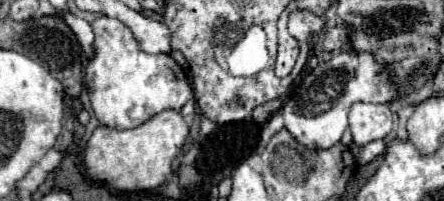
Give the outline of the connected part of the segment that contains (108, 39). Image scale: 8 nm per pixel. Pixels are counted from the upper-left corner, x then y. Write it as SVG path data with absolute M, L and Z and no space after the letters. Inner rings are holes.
M99 16L91 22L91 28L95 34L95 40L93 40L95 54L87 60L85 86L89 90L91 108L103 126L137 128L143 122L147 122L151 116L155 116L167 108L181 110L181 106L193 98L193 88L191 88L185 72L181 70L181 66L177 66L177 62L169 54L147 54L147 52L143 52L137 44L133 32L125 24L121 24L121 20L109 18L109 16Z

